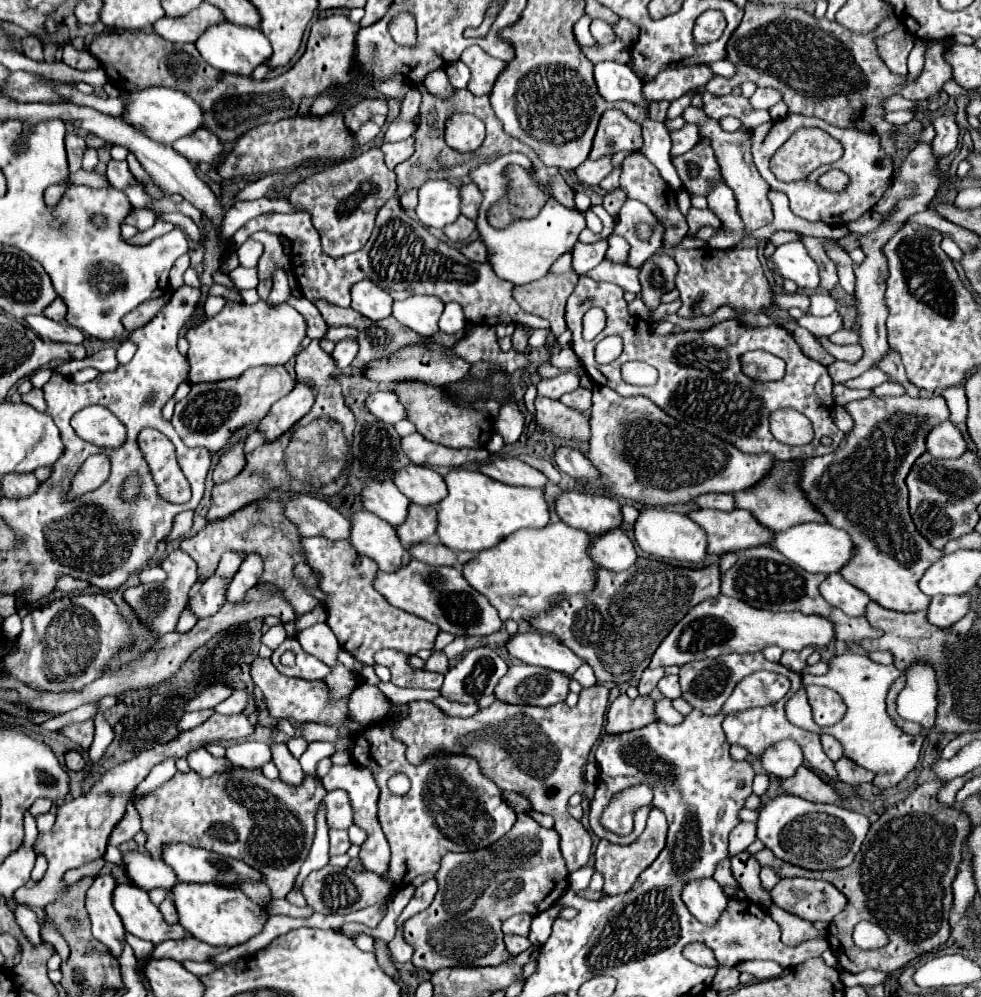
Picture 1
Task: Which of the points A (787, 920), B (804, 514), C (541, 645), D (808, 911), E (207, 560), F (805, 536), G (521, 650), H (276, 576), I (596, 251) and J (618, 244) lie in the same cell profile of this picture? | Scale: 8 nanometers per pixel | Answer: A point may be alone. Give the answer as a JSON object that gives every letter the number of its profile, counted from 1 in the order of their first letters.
{"A":1,"B":2,"C":3,"D":4,"E":5,"F":6,"G":3,"H":5,"I":7,"J":8}

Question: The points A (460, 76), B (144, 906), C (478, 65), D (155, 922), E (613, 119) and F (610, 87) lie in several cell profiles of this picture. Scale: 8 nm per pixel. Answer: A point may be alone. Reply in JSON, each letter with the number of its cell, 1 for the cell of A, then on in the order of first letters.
{"A":1,"B":2,"C":3,"D":2,"E":4,"F":5}

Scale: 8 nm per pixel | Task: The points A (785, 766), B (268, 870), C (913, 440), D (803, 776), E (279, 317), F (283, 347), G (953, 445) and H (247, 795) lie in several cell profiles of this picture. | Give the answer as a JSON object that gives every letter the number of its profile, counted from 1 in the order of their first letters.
{"A":1,"B":2,"C":3,"D":4,"E":5,"F":5,"G":6,"H":2}

